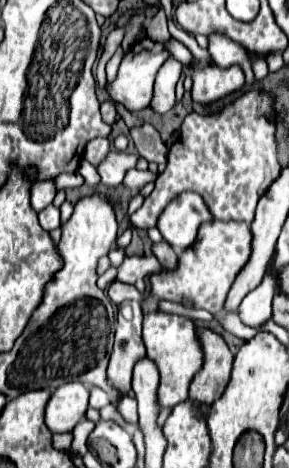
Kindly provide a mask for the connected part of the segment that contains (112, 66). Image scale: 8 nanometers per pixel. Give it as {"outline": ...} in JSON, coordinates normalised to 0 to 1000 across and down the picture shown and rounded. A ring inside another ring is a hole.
{"outline":[[[408,98],[408,107],[394,111],[394,120],[374,128],[367,137],[367,158],[374,158],[374,175],[388,175],[401,167],[401,154],[408,154],[408,141],[415,141],[415,128],[422,128],[429,111],[422,111],[422,98]]]}

